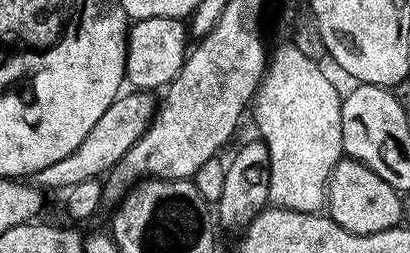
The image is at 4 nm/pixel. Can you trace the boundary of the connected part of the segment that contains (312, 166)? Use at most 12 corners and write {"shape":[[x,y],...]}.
{"shape":[[291,41],[251,104],[269,203],[320,212],[342,92]]}

